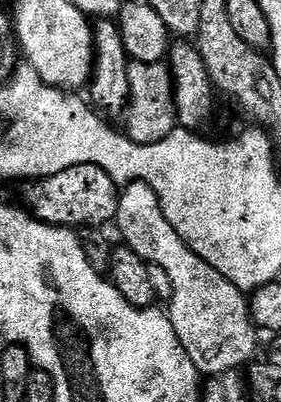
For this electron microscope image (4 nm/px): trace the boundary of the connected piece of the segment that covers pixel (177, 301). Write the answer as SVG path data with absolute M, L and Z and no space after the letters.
M132 181L119 192L115 228L120 228L123 244L149 265L162 267L162 271L170 275L172 300L167 302L166 312L178 335L178 343L182 343L196 370L202 375L243 370L257 356L258 330L252 323L249 298L241 289L234 287L234 283L218 275L218 271L214 271L214 267L201 259L181 239L178 231L170 227L170 219L166 219L158 203L158 195L154 195L150 186Z

